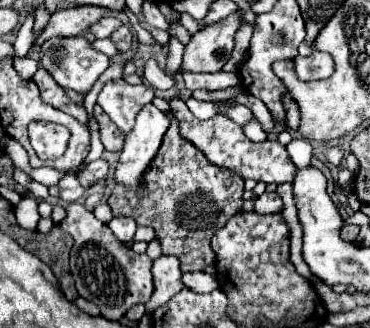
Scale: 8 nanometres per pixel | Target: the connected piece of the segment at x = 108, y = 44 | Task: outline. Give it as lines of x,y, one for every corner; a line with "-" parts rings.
110,38
95,39
92,42
92,46
100,52
102,51
108,57
112,57
118,52
115,44
110,40

